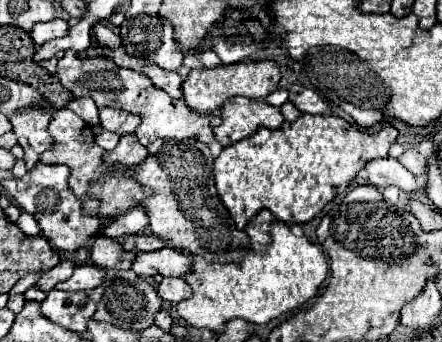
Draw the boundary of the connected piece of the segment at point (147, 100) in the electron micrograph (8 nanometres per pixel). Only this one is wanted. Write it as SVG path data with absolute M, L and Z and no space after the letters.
M66 50L64 58L58 60L56 72L60 84L74 94L74 98L90 96L98 108L118 108L142 118L140 124L140 142L146 146L158 138L198 138L204 144L212 142L212 126L208 114L198 114L192 108L186 108L184 100L172 100L164 90L156 88L146 74L134 70L122 70L108 56L80 58L76 50Z

